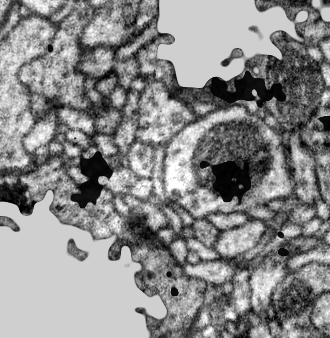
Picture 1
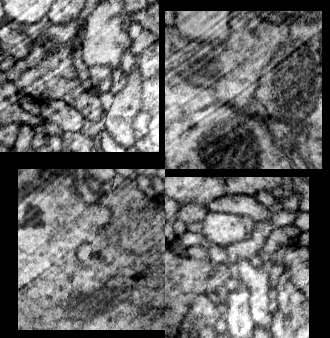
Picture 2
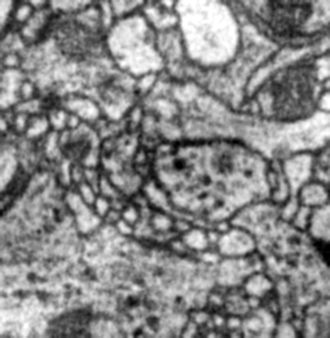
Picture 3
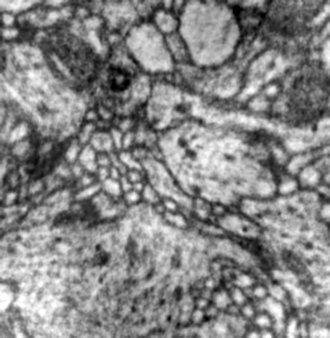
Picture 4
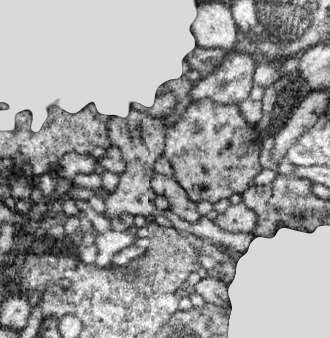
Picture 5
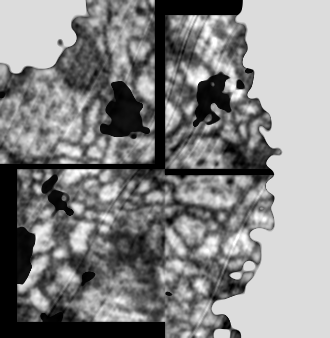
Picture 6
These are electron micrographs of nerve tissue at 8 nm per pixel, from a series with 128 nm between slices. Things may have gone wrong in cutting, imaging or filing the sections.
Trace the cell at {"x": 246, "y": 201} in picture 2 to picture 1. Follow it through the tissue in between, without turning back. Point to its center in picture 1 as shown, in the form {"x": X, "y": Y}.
{"x": 222, "y": 222}

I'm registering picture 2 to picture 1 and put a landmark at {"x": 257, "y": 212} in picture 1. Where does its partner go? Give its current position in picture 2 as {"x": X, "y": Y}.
{"x": 251, "y": 200}

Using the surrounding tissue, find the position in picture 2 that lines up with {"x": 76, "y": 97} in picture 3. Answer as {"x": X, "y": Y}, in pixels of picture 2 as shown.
{"x": 61, "y": 105}

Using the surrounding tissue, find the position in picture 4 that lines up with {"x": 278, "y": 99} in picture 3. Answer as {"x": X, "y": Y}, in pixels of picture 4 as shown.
{"x": 296, "y": 86}

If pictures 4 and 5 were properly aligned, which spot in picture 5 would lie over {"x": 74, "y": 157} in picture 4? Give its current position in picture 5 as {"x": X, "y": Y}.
{"x": 58, "y": 184}

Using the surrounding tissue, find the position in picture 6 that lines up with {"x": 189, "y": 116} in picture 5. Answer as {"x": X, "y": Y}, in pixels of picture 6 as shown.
{"x": 179, "y": 146}

